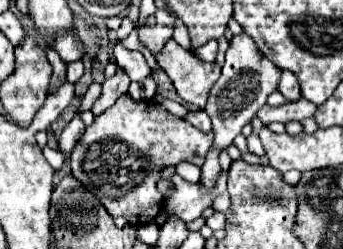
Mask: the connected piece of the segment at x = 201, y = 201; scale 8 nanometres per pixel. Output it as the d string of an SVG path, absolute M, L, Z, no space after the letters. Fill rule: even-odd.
M225 170L219 172L219 182L215 182L215 190L211 190L211 194L203 194L203 182L191 184L191 182L183 180L179 174L173 174L169 180L175 184L177 192L167 200L165 214L155 218L157 224L163 224L167 214L175 214L185 222L191 222L191 220L199 218L205 208L211 208L213 200L219 194L227 192L227 172Z

